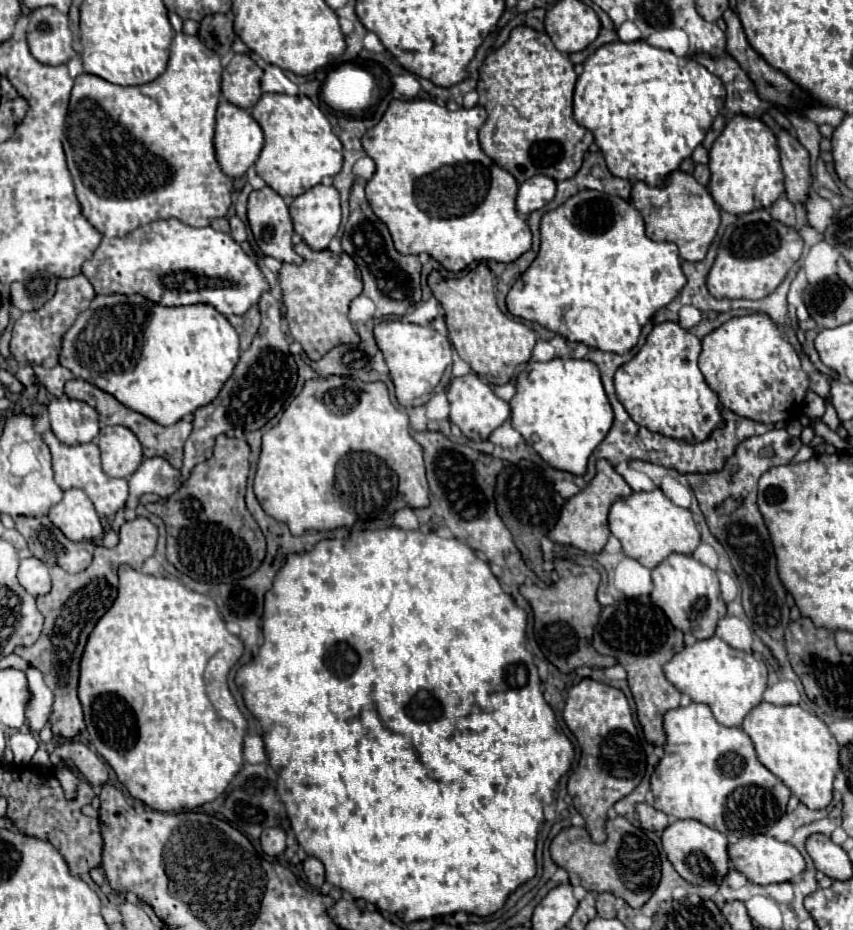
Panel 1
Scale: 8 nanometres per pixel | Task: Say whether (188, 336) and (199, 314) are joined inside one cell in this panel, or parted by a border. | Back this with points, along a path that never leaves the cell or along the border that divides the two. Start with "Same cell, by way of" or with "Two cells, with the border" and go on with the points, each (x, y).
Same cell, by way of (183, 334), (196, 325)

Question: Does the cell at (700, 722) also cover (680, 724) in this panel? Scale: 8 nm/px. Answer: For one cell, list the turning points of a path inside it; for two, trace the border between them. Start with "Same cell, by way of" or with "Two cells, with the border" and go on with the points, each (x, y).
Same cell, by way of (693, 733)

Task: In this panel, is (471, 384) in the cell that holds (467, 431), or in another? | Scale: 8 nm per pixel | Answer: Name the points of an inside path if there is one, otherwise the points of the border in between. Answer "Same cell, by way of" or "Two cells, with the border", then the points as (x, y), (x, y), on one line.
Same cell, by way of (470, 406)

